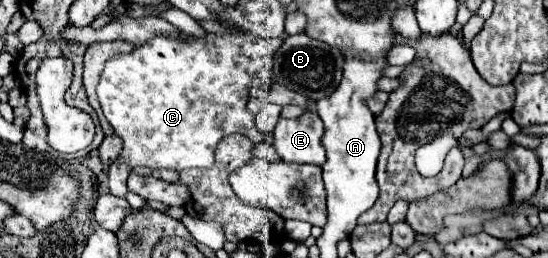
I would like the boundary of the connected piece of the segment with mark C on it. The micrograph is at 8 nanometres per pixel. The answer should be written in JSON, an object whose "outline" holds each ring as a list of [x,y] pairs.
{"outline":[[[229,28],[231,34],[227,36],[219,36],[219,34],[209,34],[205,40],[199,40],[199,38],[189,38],[189,42],[185,40],[171,40],[171,38],[151,38],[147,40],[143,46],[137,46],[133,48],[129,54],[117,54],[113,58],[109,58],[105,62],[105,68],[103,68],[103,74],[101,74],[101,82],[97,86],[97,96],[99,96],[99,102],[101,102],[101,108],[103,108],[103,114],[105,118],[109,120],[109,124],[115,128],[115,134],[121,138],[123,142],[123,150],[121,154],[115,158],[117,164],[127,164],[131,168],[137,168],[137,166],[147,166],[151,170],[175,170],[175,172],[181,172],[185,168],[211,168],[213,166],[213,150],[217,146],[217,142],[223,138],[223,136],[229,136],[229,134],[243,134],[247,136],[251,142],[261,142],[263,136],[261,132],[257,130],[255,126],[255,116],[247,112],[245,104],[249,100],[249,86],[259,86],[263,84],[263,78],[271,78],[271,66],[273,66],[273,56],[275,52],[279,50],[279,46],[283,44],[281,38],[273,38],[273,40],[267,40],[267,38],[261,38],[261,36],[255,36],[251,32],[243,32],[243,30],[235,30],[235,28]]]}

